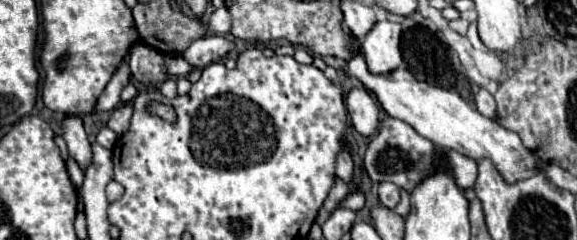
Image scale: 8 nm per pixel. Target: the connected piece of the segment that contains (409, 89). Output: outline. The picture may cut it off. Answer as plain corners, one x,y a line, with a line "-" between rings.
351,49
351,59
347,59
347,73
357,77
369,91
377,95
381,107
387,111
389,117
397,117
409,123
421,137
429,139
431,143
459,151
475,161
481,157
489,157
499,169
499,173
505,177
505,181
509,183
533,175
537,157
535,153
523,147
519,135
501,127
497,121
483,117
475,107
471,107
465,99
461,99
457,91
443,89
427,81
417,81
403,67
397,67
383,75
375,75
367,69
361,49

